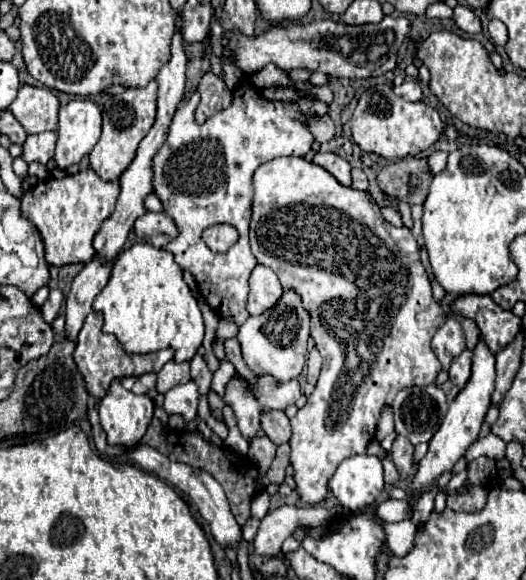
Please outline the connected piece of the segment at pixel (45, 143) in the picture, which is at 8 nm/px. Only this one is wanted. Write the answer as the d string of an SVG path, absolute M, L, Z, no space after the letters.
M56 131L52 133L38 133L28 135L26 143L22 143L22 159L30 163L48 163L54 157L54 145L56 145Z

